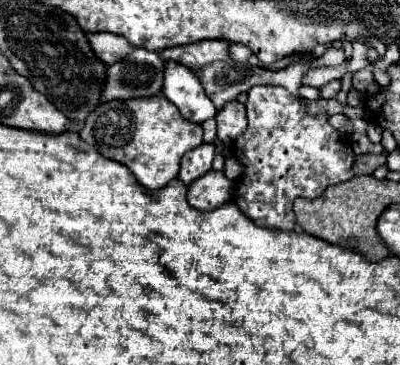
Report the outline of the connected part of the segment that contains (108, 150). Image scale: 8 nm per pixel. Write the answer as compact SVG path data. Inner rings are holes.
M162 95L126 101L112 99L88 115L80 137L92 143L104 157L124 163L144 187L160 189L178 175L182 155L202 143L202 125L184 119Z

